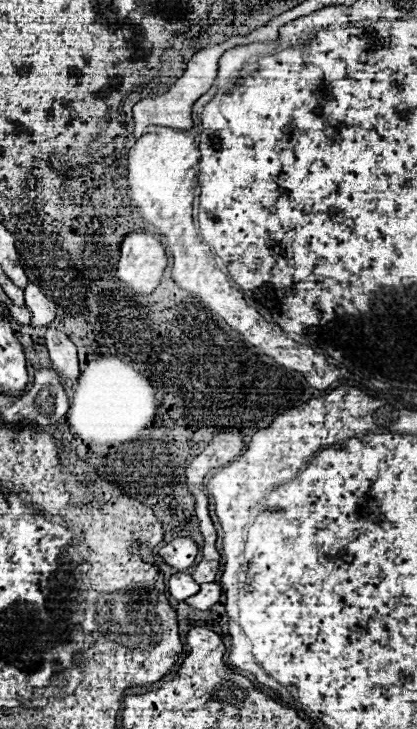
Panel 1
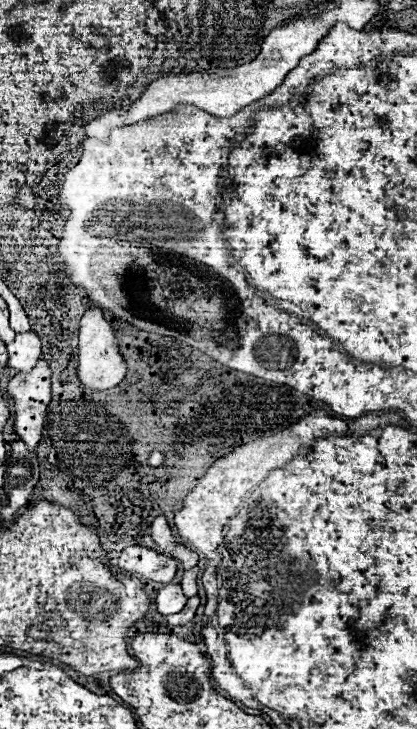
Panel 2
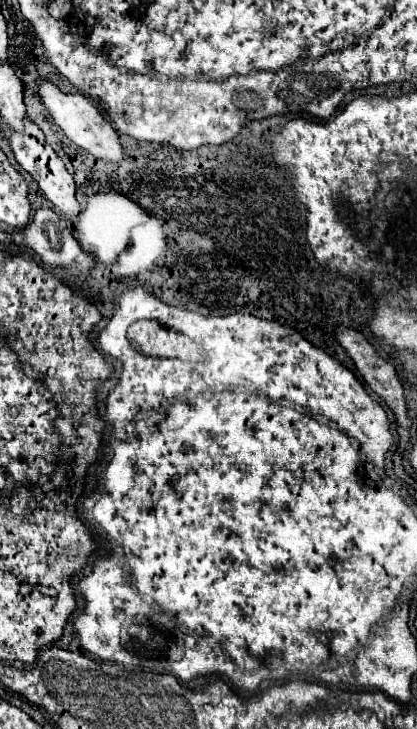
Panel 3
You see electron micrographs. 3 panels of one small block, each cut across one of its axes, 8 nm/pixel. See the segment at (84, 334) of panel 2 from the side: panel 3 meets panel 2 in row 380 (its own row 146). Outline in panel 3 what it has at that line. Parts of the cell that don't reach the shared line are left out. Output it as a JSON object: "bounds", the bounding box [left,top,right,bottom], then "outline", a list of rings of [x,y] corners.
{"bounds":[38,80,122,162],"outline":[[[42,80],[38,86],[38,96],[40,96],[42,104],[46,106],[46,110],[50,112],[50,116],[54,118],[54,122],[64,130],[64,134],[74,144],[78,144],[92,156],[108,160],[108,162],[118,162],[122,158],[122,146],[118,142],[118,132],[104,120],[100,110],[84,94],[64,94],[52,82]]]}

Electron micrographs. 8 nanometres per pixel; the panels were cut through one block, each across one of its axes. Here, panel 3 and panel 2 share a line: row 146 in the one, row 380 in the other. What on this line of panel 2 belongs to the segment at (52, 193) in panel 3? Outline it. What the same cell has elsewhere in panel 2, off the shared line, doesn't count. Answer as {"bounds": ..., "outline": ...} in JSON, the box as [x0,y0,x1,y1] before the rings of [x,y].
{"bounds":[8,360,52,450],"outline":[[[38,360],[38,364],[30,372],[18,372],[10,384],[8,394],[14,400],[14,428],[20,440],[28,444],[30,450],[36,450],[48,404],[52,400],[52,370],[46,360]]]}

